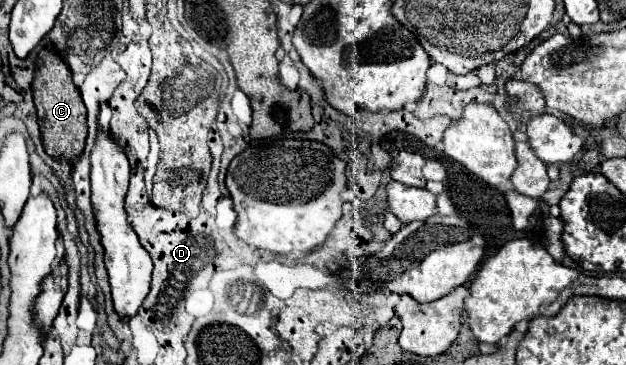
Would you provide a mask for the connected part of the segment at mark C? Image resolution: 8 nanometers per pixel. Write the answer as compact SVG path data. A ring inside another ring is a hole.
M45 47L37 55L37 73L33 79L33 97L43 137L43 147L47 155L57 159L67 159L75 163L77 157L83 153L85 137L87 137L87 121L85 121L85 105L81 101L79 89L71 79L71 71L63 65L61 57L51 49Z

